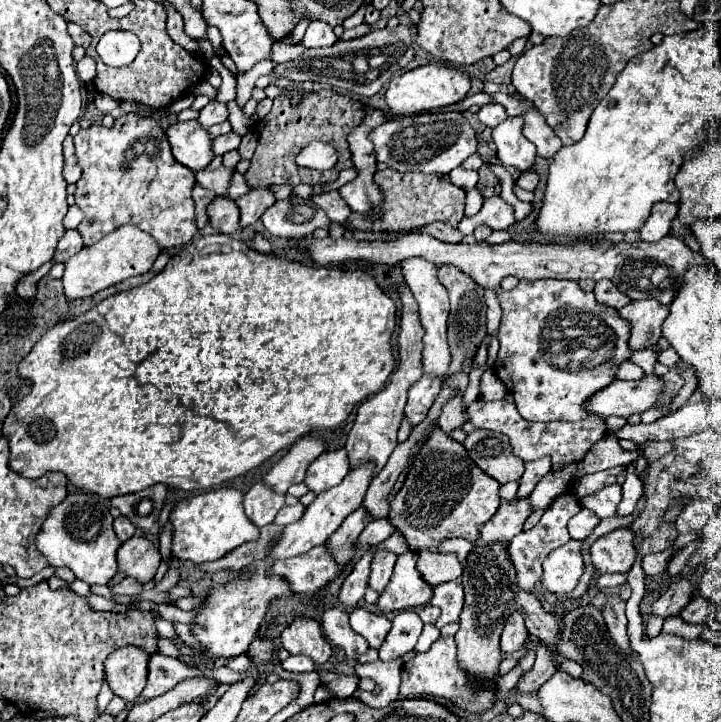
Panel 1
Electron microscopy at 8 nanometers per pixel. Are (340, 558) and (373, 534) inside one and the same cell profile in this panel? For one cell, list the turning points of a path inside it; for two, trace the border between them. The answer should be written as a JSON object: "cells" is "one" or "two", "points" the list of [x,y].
{"cells":"two","points":[[356,549],[356,541],[359,539],[361,532],[367,527],[367,524],[369,524],[369,522],[372,520]]}

